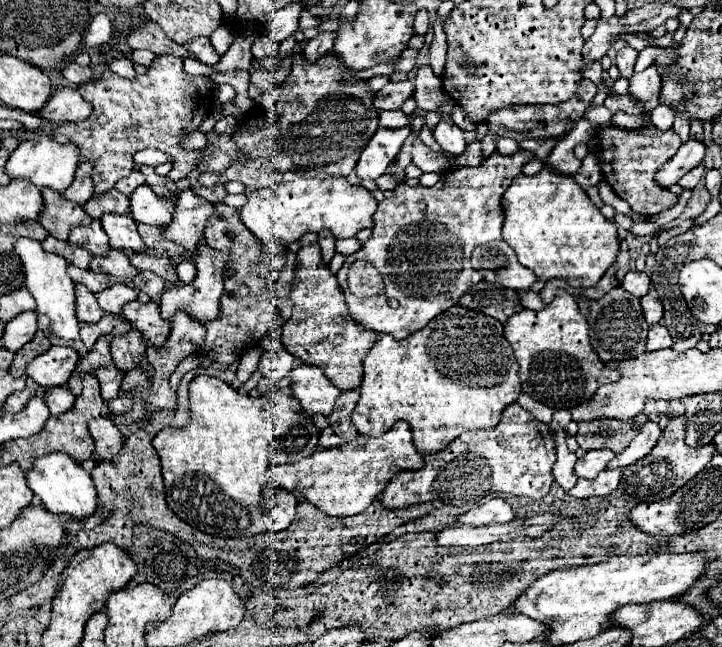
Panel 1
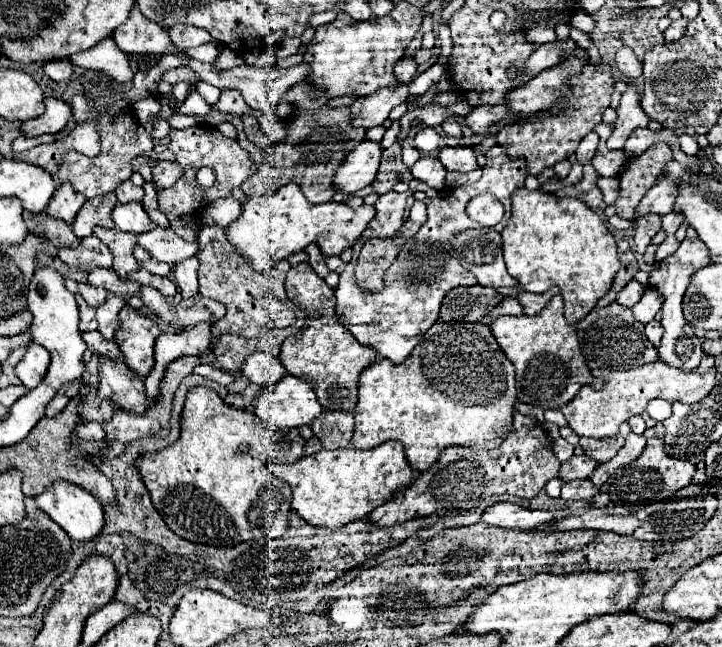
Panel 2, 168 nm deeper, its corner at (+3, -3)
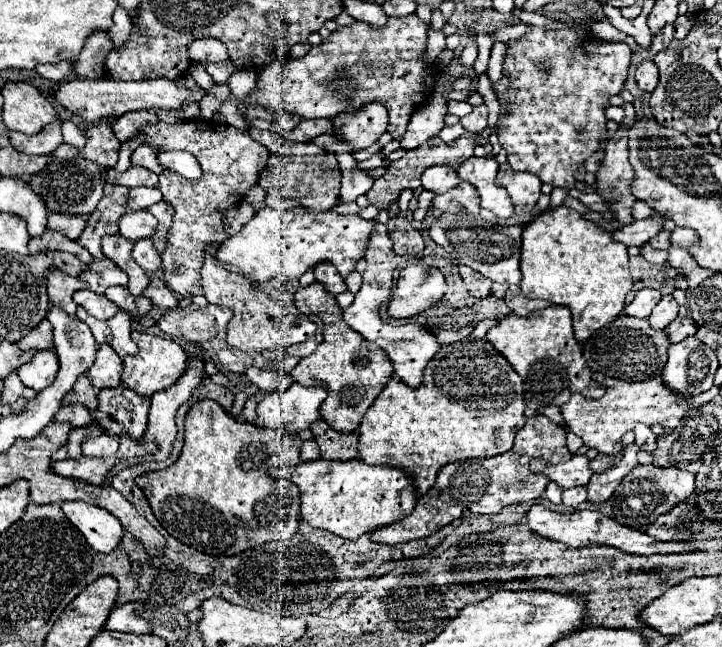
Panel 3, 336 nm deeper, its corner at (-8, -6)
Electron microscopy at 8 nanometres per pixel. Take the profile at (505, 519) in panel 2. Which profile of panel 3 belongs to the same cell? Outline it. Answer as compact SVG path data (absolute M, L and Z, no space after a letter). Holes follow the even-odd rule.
M541 504L531 506L531 510L527 512L527 524L531 526L533 532L563 542L567 546L573 548L583 548L583 546L613 546L619 548L625 554L637 554L637 556L653 556L653 554L681 554L687 550L697 550L693 544L689 542L661 542L651 538L649 534L641 532L641 530L633 530L627 526L621 526L619 522L615 522L613 518L603 516L601 512L591 512L591 510L583 510L583 512L573 512L573 514L559 514L559 512L551 512Z

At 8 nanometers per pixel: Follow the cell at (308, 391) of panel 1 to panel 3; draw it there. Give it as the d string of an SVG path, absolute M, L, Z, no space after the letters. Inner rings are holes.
M291 384L287 390L267 394L259 402L257 414L263 418L263 426L293 432L309 428L315 420L319 420L319 406L323 400L323 388L303 388L299 384Z

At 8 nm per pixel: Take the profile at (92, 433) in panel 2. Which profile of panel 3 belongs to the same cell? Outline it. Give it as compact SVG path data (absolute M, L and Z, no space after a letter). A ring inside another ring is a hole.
M103 434L99 438L87 438L83 442L83 456L109 458L109 456L113 456L117 452L117 448L119 448L119 440Z

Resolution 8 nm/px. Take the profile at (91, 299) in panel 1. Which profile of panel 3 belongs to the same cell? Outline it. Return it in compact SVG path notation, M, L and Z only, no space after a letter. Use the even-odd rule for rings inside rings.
M77 308L77 318L79 318L81 322L85 322L85 324L91 328L91 332L93 332L93 336L95 336L95 342L97 342L99 346L111 342L111 330L107 328L107 322L89 316L83 308Z

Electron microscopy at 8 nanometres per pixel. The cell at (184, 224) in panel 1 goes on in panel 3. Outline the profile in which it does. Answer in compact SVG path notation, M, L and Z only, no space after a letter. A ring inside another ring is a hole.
M149 238L137 240L133 244L133 260L145 270L145 272L157 272L161 268L161 254L153 248L153 242Z

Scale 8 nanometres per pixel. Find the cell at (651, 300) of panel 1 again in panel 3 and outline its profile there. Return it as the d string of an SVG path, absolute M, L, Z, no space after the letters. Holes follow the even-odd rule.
M669 294L669 296L663 296L663 298L657 302L657 306L653 308L653 312L651 312L651 316L649 316L649 322L651 322L651 326L653 326L655 330L663 330L663 328L667 328L667 326L675 320L677 314L679 314L679 304L677 304L675 298Z

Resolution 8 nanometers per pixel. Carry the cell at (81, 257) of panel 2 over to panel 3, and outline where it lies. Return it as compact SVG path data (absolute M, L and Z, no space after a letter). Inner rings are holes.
M111 260L91 262L89 270L79 274L81 280L89 284L89 290L95 294L105 294L109 286L127 286L127 274L123 274Z

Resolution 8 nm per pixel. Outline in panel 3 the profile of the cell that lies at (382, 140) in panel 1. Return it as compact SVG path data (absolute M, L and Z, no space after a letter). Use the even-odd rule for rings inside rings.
M341 154L339 158L339 166L341 166L341 194L339 200L341 202L353 202L357 196L367 194L369 188L373 186L373 180L369 178L369 174L365 170L357 170L355 168L355 160L351 154Z

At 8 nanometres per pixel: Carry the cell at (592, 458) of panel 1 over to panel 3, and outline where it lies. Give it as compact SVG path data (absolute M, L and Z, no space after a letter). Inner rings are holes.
M573 454L567 462L561 462L561 464L549 464L545 460L531 460L529 470L533 474L545 474L551 482L561 486L563 490L573 488L573 486L585 486L593 474L589 468L589 458L581 454Z

